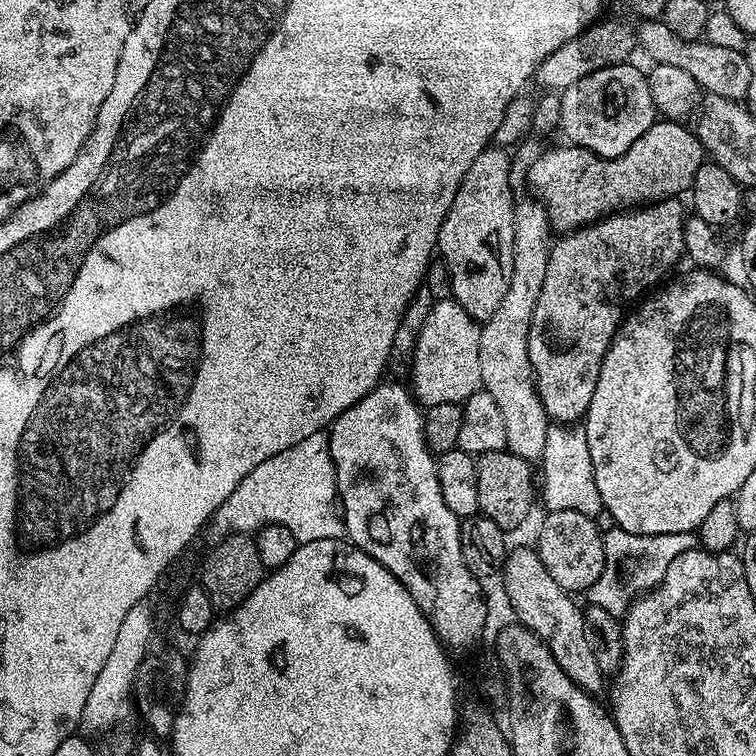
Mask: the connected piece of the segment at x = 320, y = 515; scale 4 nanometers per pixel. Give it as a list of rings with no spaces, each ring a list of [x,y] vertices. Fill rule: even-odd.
[[[324,432],[310,434],[298,446],[254,466],[210,521],[210,528],[219,534],[255,534],[269,525],[290,530],[297,545],[345,539],[344,518],[336,495],[336,471]]]

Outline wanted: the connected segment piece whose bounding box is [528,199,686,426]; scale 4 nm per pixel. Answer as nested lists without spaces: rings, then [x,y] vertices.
[[[664,200],[653,206],[607,217],[587,228],[563,235],[561,241],[551,247],[546,279],[542,281],[542,294],[538,294],[538,302],[534,306],[534,318],[530,318],[528,335],[528,353],[532,376],[536,379],[536,393],[549,421],[563,426],[583,421],[590,398],[594,398],[594,386],[598,386],[602,358],[606,358],[606,350],[611,346],[617,328],[624,323],[633,305],[649,290],[655,289],[661,283],[659,280],[682,260],[685,219],[686,208],[684,212],[680,202]]]

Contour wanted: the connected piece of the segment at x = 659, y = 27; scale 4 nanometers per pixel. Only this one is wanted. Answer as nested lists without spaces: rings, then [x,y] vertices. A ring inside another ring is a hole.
[[[644,22],[638,28],[638,48],[644,51],[653,65],[672,66],[674,70],[682,70],[696,83],[701,93],[709,92],[717,96],[720,102],[740,102],[747,97],[750,84],[750,68],[745,53],[740,50],[726,50],[724,46],[714,46],[707,42],[691,42],[670,34],[663,22]]]

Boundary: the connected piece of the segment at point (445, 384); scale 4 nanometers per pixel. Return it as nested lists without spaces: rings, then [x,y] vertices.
[[[455,300],[433,303],[430,317],[423,323],[410,354],[412,392],[423,407],[462,404],[483,389],[481,363],[478,362],[480,329],[477,321],[466,314]]]

